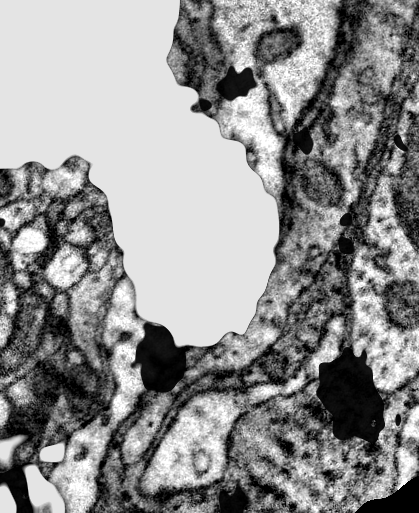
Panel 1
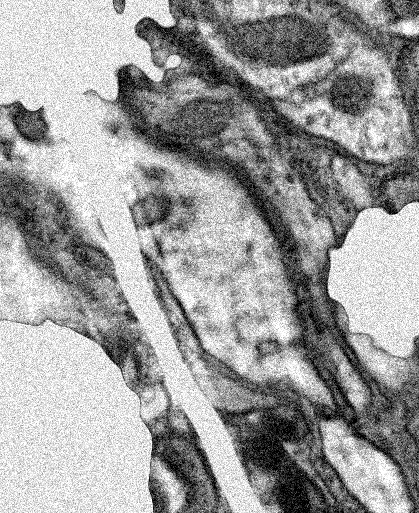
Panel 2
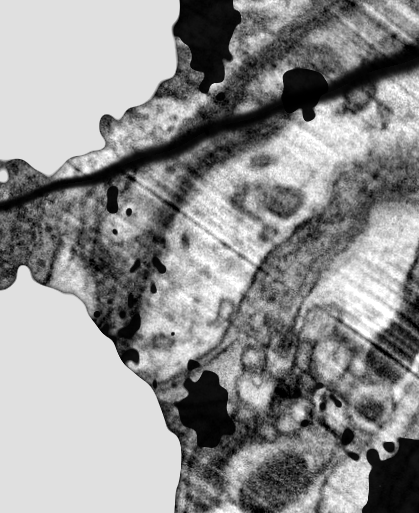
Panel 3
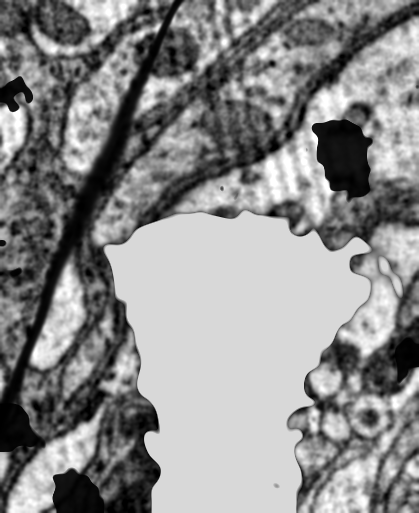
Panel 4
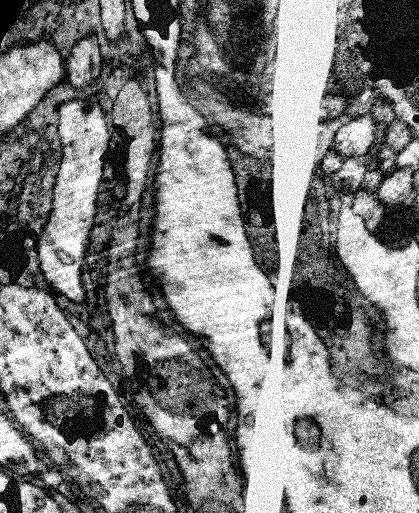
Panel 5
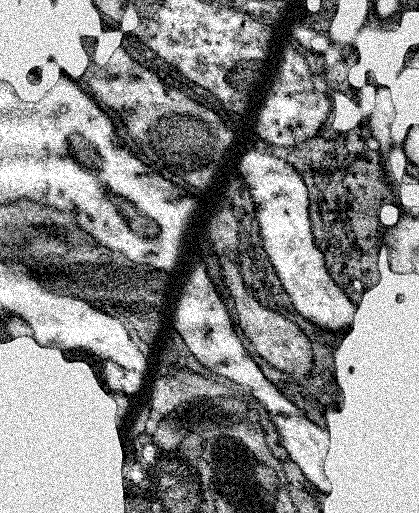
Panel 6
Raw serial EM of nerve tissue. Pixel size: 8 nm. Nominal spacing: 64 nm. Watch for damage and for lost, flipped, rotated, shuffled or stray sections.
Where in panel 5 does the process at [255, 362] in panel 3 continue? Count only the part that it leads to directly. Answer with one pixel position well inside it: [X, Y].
[331, 163]

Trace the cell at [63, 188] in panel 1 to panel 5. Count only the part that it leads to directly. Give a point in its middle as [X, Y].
[393, 190]

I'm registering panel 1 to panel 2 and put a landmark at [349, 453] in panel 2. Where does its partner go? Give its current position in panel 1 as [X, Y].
[82, 458]

